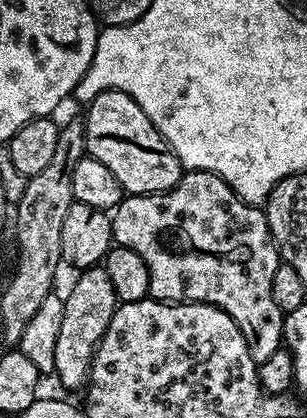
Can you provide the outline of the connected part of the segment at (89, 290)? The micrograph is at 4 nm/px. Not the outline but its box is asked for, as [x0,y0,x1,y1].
[53,267,120,389]

